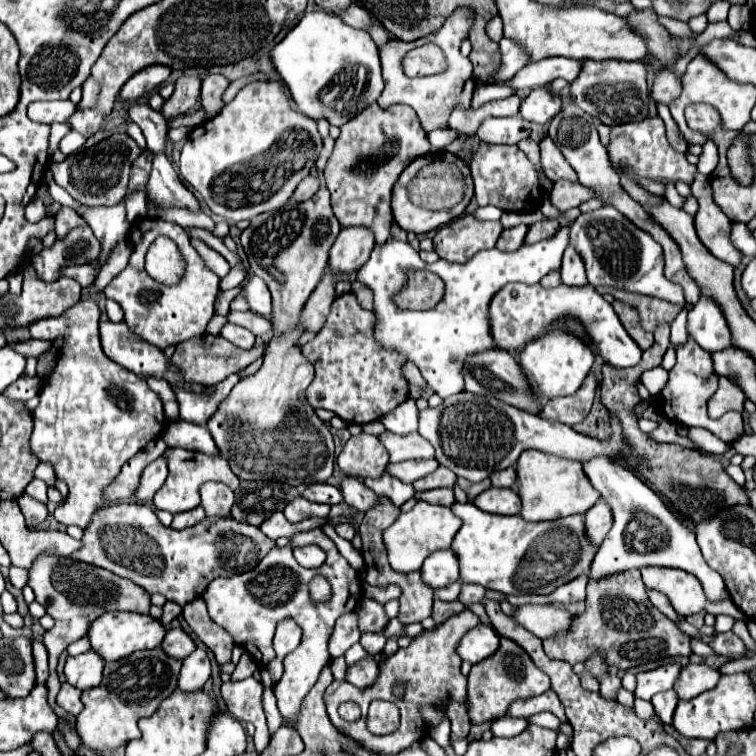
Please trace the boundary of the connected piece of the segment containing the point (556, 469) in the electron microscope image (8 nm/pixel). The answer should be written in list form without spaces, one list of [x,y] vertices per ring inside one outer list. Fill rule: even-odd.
[[[524,451],[516,463],[520,497],[522,497],[522,517],[526,521],[550,521],[572,513],[586,513],[598,499],[600,493],[588,481],[582,465],[572,459],[562,459],[542,451]]]

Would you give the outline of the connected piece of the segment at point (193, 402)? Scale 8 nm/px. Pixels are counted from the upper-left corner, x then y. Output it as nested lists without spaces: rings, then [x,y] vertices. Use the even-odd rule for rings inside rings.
[[[234,373],[232,377],[224,379],[220,385],[208,387],[206,391],[200,391],[200,393],[192,393],[188,389],[174,385],[172,391],[174,391],[176,401],[180,405],[180,417],[190,423],[206,423],[208,417],[216,411],[218,403],[232,391],[232,387],[240,379],[242,379],[240,373]]]

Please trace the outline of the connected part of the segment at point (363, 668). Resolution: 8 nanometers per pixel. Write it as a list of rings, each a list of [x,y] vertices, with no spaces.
[[[364,659],[352,667],[348,667],[348,673],[346,673],[346,679],[356,685],[356,687],[372,687],[378,679],[378,665],[374,663],[374,659]]]

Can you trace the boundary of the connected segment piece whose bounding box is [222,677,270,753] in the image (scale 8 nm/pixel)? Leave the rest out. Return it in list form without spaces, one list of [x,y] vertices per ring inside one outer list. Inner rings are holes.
[[[254,677],[222,683],[222,699],[226,701],[228,711],[236,719],[254,723],[256,751],[262,753],[270,743],[270,731],[266,725],[264,709],[262,709],[262,683],[256,681]]]

